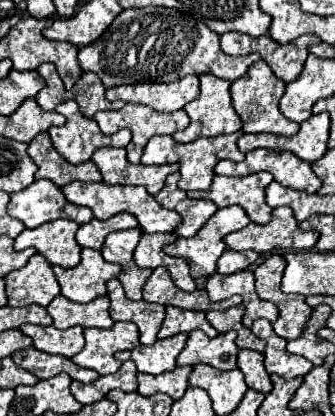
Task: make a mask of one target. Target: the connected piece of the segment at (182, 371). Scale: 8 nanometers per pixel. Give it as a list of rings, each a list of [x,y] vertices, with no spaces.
[[[177,367],[175,371],[169,373],[161,373],[161,375],[145,375],[139,373],[137,381],[139,381],[139,393],[149,397],[155,393],[165,393],[171,399],[181,399],[189,387],[189,375],[191,375],[191,367]]]

